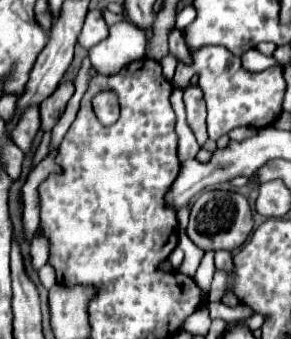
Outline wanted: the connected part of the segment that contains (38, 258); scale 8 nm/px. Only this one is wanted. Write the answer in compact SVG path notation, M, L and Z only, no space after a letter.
M43 239L43 247L37 247L37 243L31 241L31 255L33 255L33 267L41 269L49 259L49 239Z

